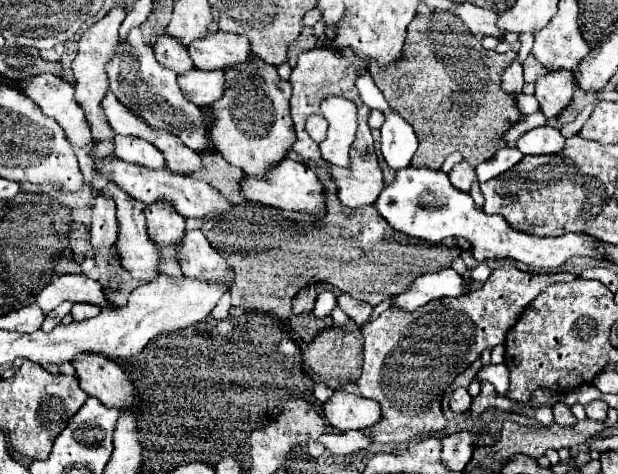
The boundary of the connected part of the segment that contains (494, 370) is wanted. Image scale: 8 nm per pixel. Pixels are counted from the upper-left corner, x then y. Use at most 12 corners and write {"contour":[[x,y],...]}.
{"contour":[[488,365],[478,377],[490,381],[500,395],[510,385],[506,365]]}

